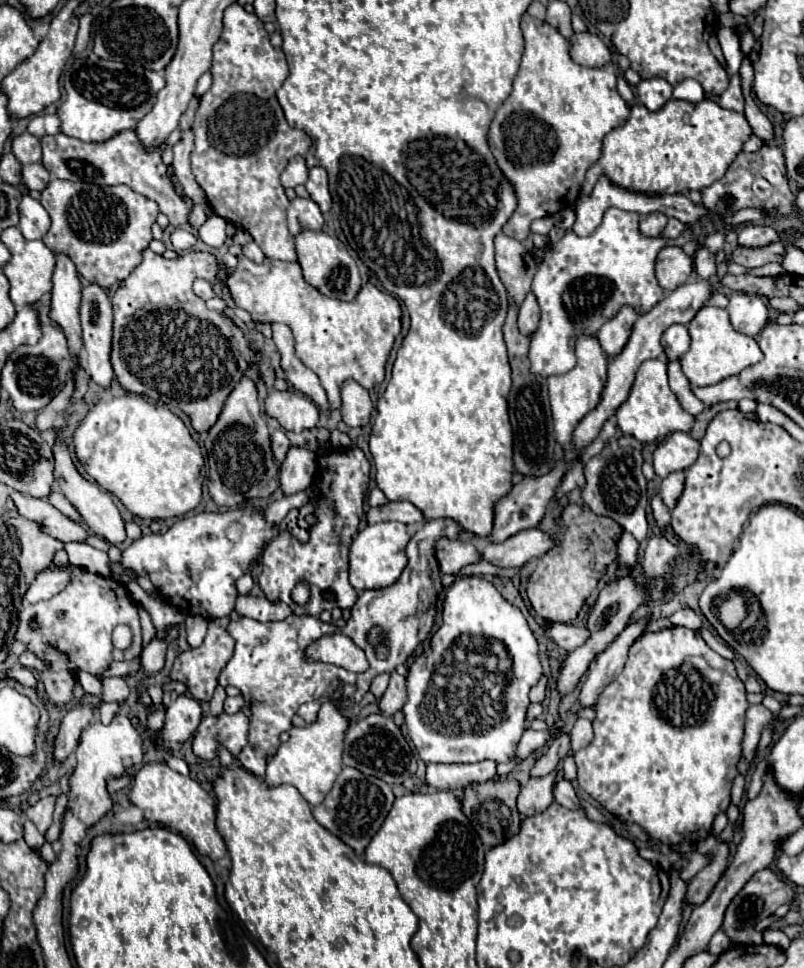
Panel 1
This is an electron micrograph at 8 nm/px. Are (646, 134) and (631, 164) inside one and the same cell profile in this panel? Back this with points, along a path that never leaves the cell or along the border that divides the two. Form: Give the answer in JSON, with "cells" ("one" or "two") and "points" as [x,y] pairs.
{"cells":"one","points":[[636,145]]}

